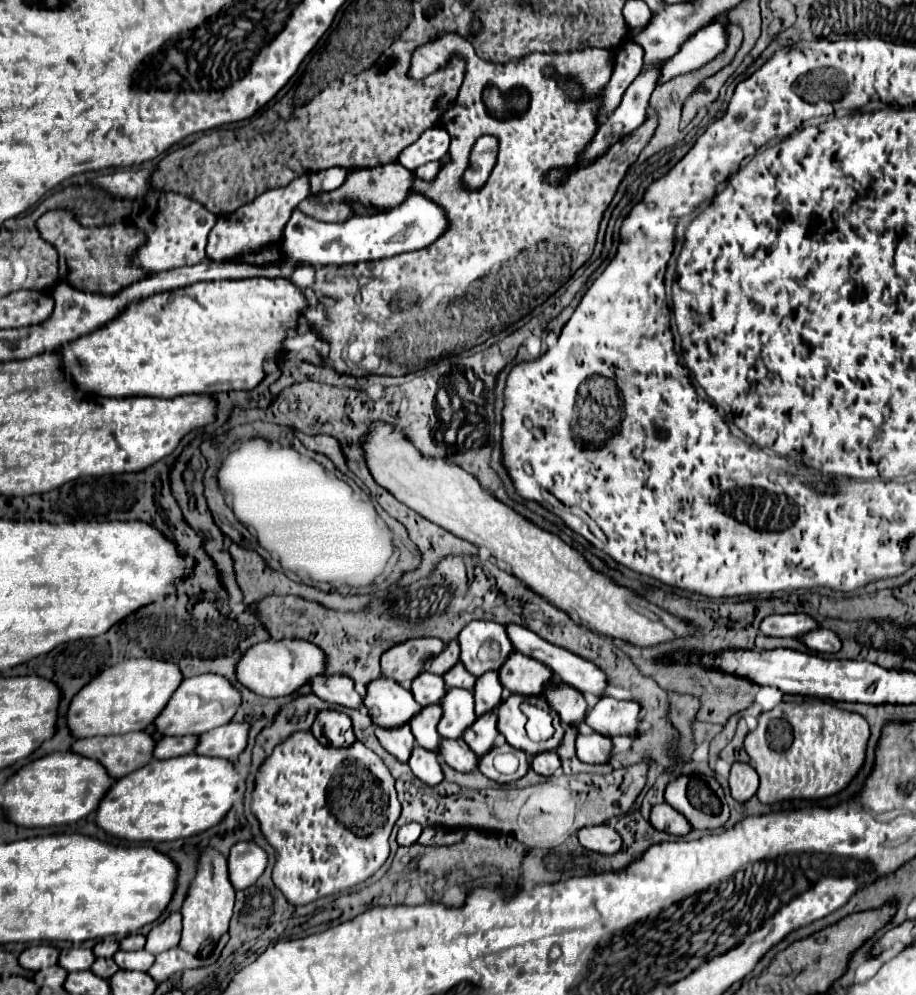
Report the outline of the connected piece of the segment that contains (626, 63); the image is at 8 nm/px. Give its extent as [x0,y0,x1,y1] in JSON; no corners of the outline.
[602,41,642,105]

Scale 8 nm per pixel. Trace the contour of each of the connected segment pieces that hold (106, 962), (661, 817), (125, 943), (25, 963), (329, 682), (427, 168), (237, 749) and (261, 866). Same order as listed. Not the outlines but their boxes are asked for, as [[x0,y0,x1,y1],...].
[[92,959,118,979],[650,803,692,835],[120,935,146,951],[20,945,58,971],[310,675,362,707],[416,163,440,181],[194,723,248,759],[228,841,268,891]]

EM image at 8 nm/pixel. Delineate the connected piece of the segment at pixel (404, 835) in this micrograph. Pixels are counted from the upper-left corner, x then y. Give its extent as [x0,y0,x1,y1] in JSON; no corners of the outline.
[396,823,422,845]

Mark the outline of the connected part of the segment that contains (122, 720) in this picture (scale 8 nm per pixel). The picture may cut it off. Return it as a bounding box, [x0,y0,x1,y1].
[66,659,182,739]

